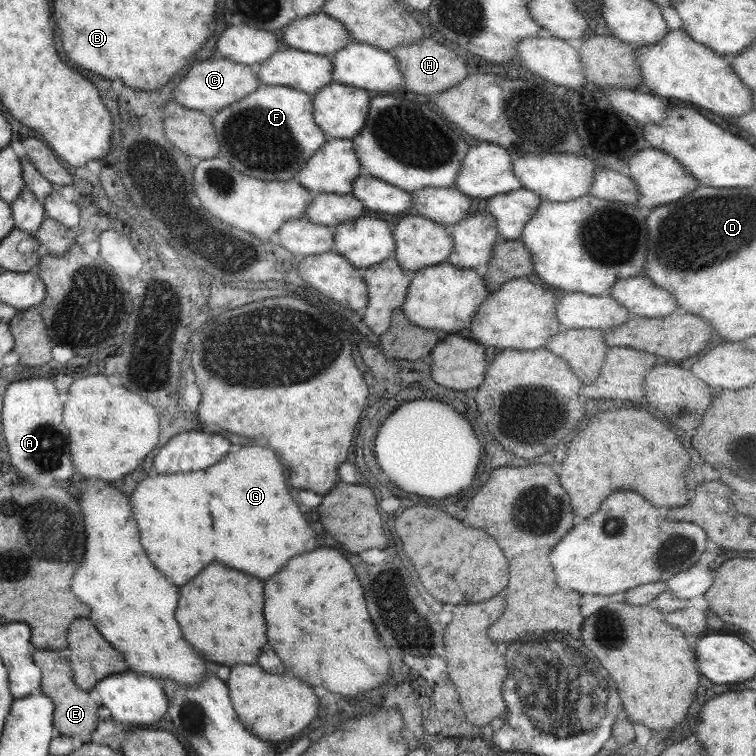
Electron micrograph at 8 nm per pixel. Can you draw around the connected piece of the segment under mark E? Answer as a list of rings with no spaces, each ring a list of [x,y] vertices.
[[[36,650],[32,654],[33,663],[40,669],[41,693],[53,703],[53,726],[63,737],[79,737],[81,742],[89,742],[97,728],[97,704],[85,691],[79,690],[72,681],[70,662],[59,655],[58,651]]]

